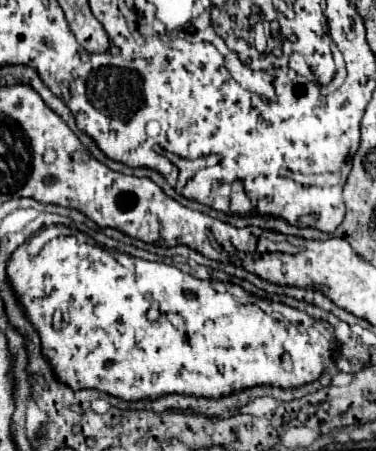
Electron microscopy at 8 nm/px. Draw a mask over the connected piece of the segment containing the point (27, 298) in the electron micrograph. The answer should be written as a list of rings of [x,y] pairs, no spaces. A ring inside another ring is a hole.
[[[82,233],[60,235],[48,241],[34,257],[26,257],[26,245],[16,249],[8,261],[8,279],[28,319],[38,329],[42,353],[48,357],[60,381],[72,389],[98,389],[124,401],[156,399],[168,393],[216,399],[254,385],[298,387],[318,379],[326,369],[326,357],[340,347],[332,326],[308,317],[304,311],[258,299],[232,283],[218,281],[218,285],[222,285],[222,291],[218,291],[210,279],[196,279],[172,265],[130,257]],[[56,309],[62,311],[62,329],[58,331],[52,329]],[[160,313],[180,313],[186,333],[164,323]]]

